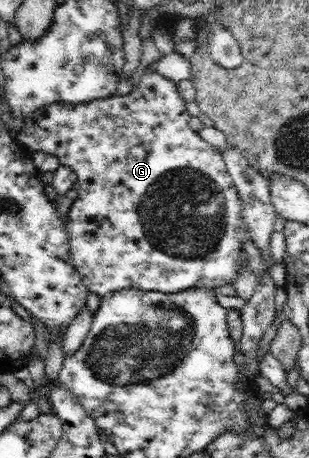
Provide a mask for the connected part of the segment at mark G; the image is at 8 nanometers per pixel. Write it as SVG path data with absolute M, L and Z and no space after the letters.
M147 70L141 81L128 93L127 97L115 94L106 98L91 100L87 103L67 105L67 103L52 103L42 107L38 114L23 121L22 130L18 131L18 143L31 151L48 153L59 158L59 161L71 167L78 178L79 197L73 200L72 207L66 220L66 228L70 242L70 255L75 269L81 276L81 282L90 292L99 297L110 296L116 291L127 288L139 288L145 291L160 291L161 293L175 293L191 287L204 287L207 291L217 291L223 285L233 284L237 273L248 267L248 258L242 249L247 235L246 221L242 217L243 205L239 198L237 187L229 176L222 153L189 126L190 115L186 102L177 92L177 83L163 76L155 70Z

